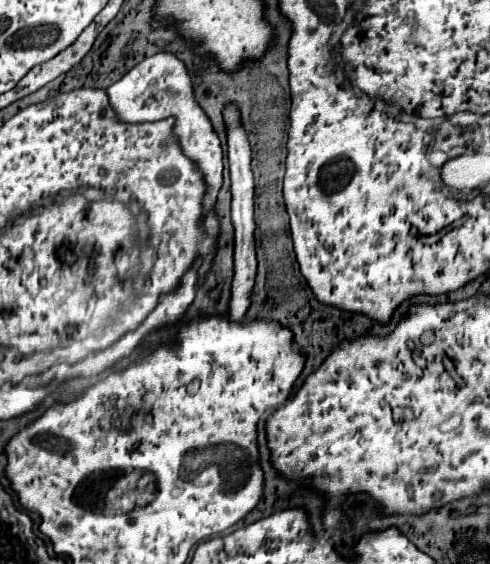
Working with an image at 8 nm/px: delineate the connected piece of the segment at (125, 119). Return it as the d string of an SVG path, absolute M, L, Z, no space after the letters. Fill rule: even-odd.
M158 53L146 57L134 69L130 69L120 81L106 89L110 109L116 113L116 119L122 123L150 123L166 117L174 117L172 133L180 141L182 153L192 159L192 163L202 173L206 191L204 191L204 215L212 211L216 203L216 195L222 187L222 147L218 135L212 129L206 113L196 105L192 95L190 75L180 59L172 53Z

